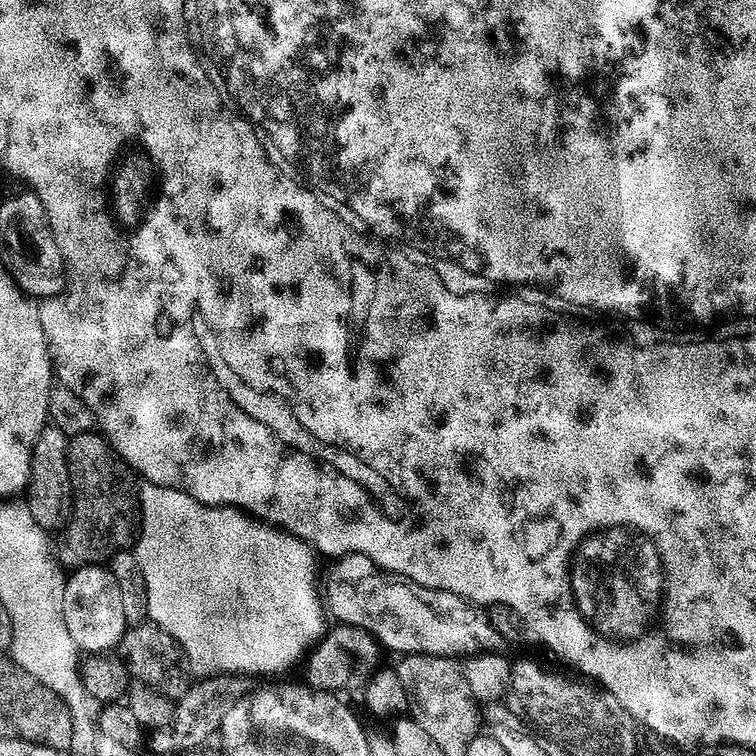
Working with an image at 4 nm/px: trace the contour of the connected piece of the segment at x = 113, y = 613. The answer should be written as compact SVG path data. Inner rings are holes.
M82 564L73 572L70 576L70 596L73 601L76 599L76 605L71 605L70 623L77 646L88 654L107 653L123 641L124 633L130 627L120 580L104 564Z

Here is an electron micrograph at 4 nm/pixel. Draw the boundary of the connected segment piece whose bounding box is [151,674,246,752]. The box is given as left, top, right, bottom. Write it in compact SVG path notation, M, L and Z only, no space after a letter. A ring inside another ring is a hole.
M208 674L191 685L179 697L167 728L157 728L151 733L152 748L156 752L188 752L196 748L207 736L215 737L220 731L220 723L230 710L230 706L246 691L245 677L239 674Z

